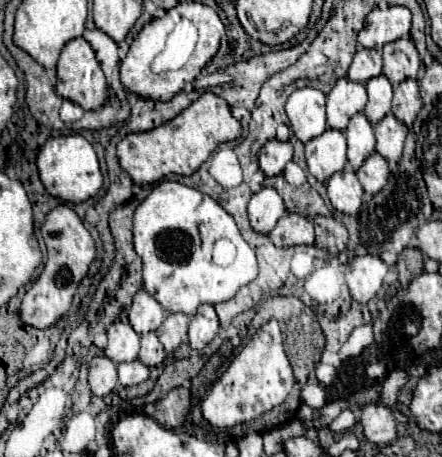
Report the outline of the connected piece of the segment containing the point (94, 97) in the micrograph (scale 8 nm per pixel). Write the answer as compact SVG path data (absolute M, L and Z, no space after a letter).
M75 38L65 44L59 64L57 64L57 94L79 104L83 110L95 110L99 108L107 98L107 82L105 74L95 58L93 48L85 38Z

